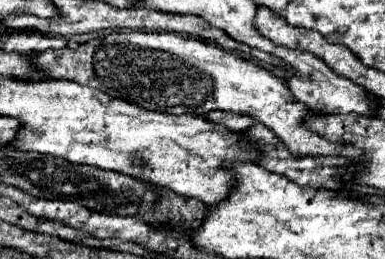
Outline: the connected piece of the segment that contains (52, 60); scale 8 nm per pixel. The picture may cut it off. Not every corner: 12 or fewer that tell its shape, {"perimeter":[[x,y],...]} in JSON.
{"perimeter":[[116,31],[34,57],[150,111],[244,113],[294,155],[302,127],[282,77],[200,39]]}

